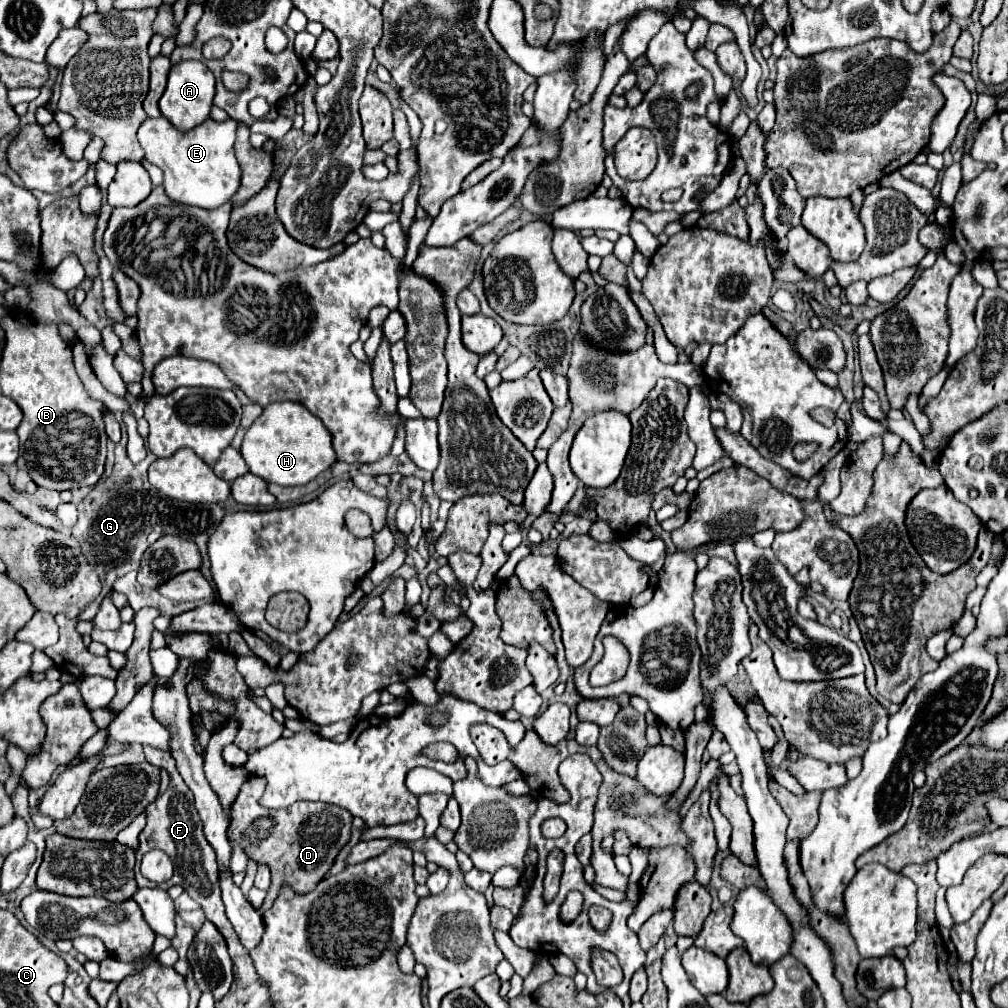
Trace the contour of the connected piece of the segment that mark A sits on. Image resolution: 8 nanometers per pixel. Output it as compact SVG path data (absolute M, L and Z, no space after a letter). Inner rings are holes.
M183 61L171 67L169 71L169 81L167 81L167 89L159 101L159 109L161 113L181 131L193 129L195 125L203 123L205 119L209 119L209 109L213 105L213 97L215 97L215 77L209 71L209 67L203 61Z

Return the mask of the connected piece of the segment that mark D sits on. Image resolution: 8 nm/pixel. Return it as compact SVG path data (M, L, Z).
M265 777L249 779L241 787L231 807L233 839L243 847L243 851L251 861L267 863L273 875L271 887L267 891L263 905L259 907L259 913L265 913L273 905L281 883L289 883L295 889L295 893L313 891L315 885L333 867L339 851L349 843L353 821L351 813L347 813L343 807L335 807L329 803L297 801L293 803L293 807L287 809L267 809L259 803L266 784Z

